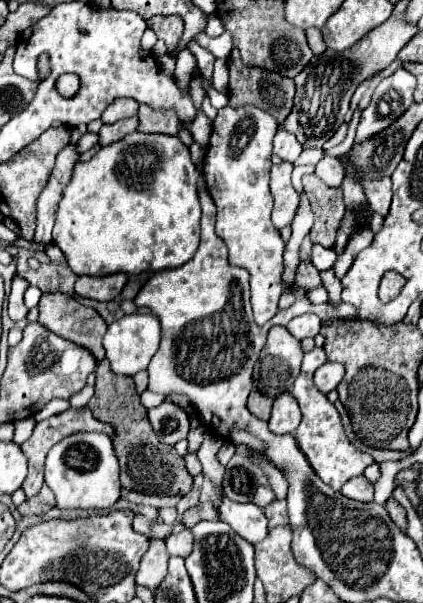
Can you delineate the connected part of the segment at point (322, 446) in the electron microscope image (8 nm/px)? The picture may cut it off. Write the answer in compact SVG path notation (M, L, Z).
M315 348L311 352L305 354L303 358L303 366L301 366L301 374L297 376L293 388L291 388L291 394L293 398L297 400L299 408L301 408L301 414L303 414L303 420L299 424L299 428L295 430L295 440L299 442L299 448L301 452L305 452L311 468L315 470L315 474L325 482L329 484L333 490L341 490L341 486L349 480L349 478L355 478L359 474L363 474L363 470L373 464L373 456L369 456L367 452L361 452L357 450L345 430L343 430L343 424L341 424L341 416L337 412L337 408L327 400L325 394L321 394L315 384L313 384L313 372L327 362L327 356L325 356L325 350L323 348Z

